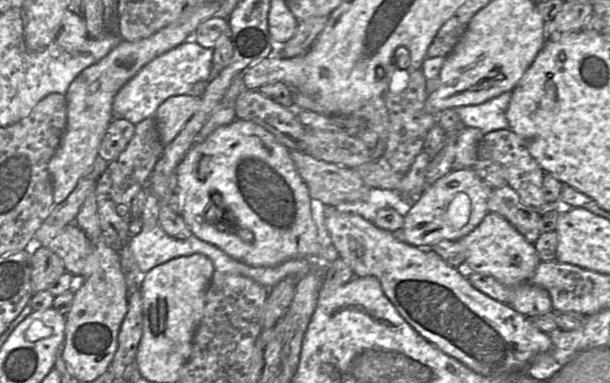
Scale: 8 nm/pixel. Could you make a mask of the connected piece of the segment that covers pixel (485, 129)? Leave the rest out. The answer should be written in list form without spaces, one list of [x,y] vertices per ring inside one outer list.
[[[508,91],[479,105],[461,106],[455,109],[466,127],[478,128],[484,135],[492,131],[509,129],[506,111],[512,92]]]

